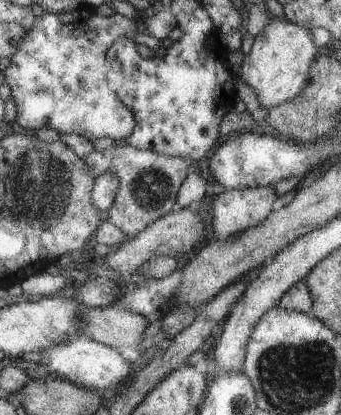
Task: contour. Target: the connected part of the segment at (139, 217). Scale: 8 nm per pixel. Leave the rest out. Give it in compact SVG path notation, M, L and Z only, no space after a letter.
M118 143L101 151L93 149L82 161L93 179L104 172L116 176L119 188L103 219L115 225L127 238L134 237L154 220L171 211L177 189L189 173L188 167L192 162L184 156L169 156Z

